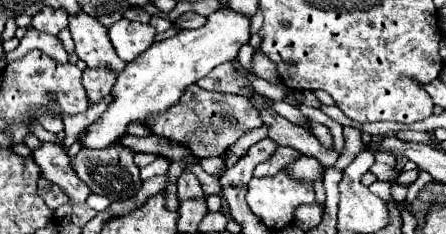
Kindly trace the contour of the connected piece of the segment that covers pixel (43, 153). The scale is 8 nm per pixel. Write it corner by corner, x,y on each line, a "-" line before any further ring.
41,142
39,148
35,148
31,154
33,154
35,162
39,162
43,178
59,184
71,198
71,204
87,200
87,196
91,194
89,186
77,178
77,174
71,168
67,152
59,144

